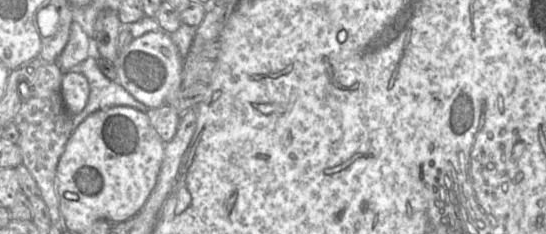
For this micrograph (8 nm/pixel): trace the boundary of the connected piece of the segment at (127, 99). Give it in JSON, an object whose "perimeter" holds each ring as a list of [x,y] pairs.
{"perimeter":[[[89,56],[79,64],[81,74],[88,81],[90,94],[88,102],[81,113],[73,117],[73,130],[75,130],[89,115],[99,110],[117,106],[129,106],[140,111],[148,111],[147,106],[134,98],[117,82],[107,78],[99,69],[97,60]]]}

